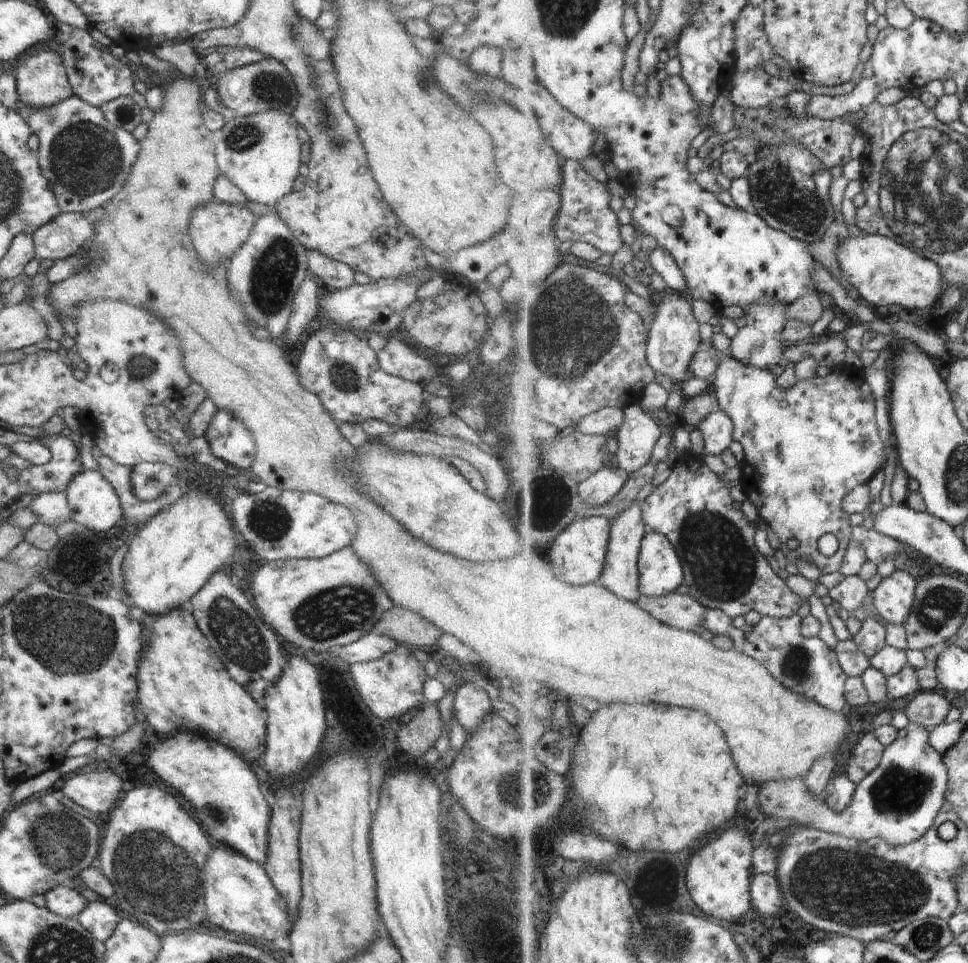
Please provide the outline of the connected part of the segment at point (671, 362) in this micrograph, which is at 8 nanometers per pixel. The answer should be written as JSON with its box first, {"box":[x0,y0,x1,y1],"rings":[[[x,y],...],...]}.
{"box":[648,291,702,388],"rings":[[[667,291],[656,295],[658,316],[650,325],[650,338],[648,340],[648,362],[652,364],[658,374],[664,374],[672,380],[675,388],[692,377],[691,364],[696,353],[702,348],[702,330],[700,330],[699,317],[696,316],[691,298],[682,293]]]}

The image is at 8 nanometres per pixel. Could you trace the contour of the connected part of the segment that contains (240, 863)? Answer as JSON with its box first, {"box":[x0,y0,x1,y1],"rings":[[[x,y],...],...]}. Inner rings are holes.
{"box":[201,841,293,940],"rings":[[[212,841],[212,852],[206,856],[206,866],[201,875],[204,882],[204,916],[214,926],[228,932],[276,940],[288,938],[293,927],[288,918],[288,904],[280,892],[271,884],[263,865],[236,852],[234,848],[220,841]]]}

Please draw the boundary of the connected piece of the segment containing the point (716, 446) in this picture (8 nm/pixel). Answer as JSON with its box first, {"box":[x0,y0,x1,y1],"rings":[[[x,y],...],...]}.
{"box":[700,409,735,456],"rings":[[[720,409],[718,412],[712,412],[702,424],[700,424],[700,432],[705,440],[705,453],[720,456],[722,452],[726,452],[732,442],[735,441],[734,420],[730,414],[726,414]]]}

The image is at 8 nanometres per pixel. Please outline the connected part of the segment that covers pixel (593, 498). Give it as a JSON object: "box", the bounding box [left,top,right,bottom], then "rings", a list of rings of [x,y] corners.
{"box":[580,465,630,508],"rings":[[[619,465],[600,469],[600,472],[580,483],[582,500],[594,508],[612,502],[626,486],[629,476],[630,472]]]}

